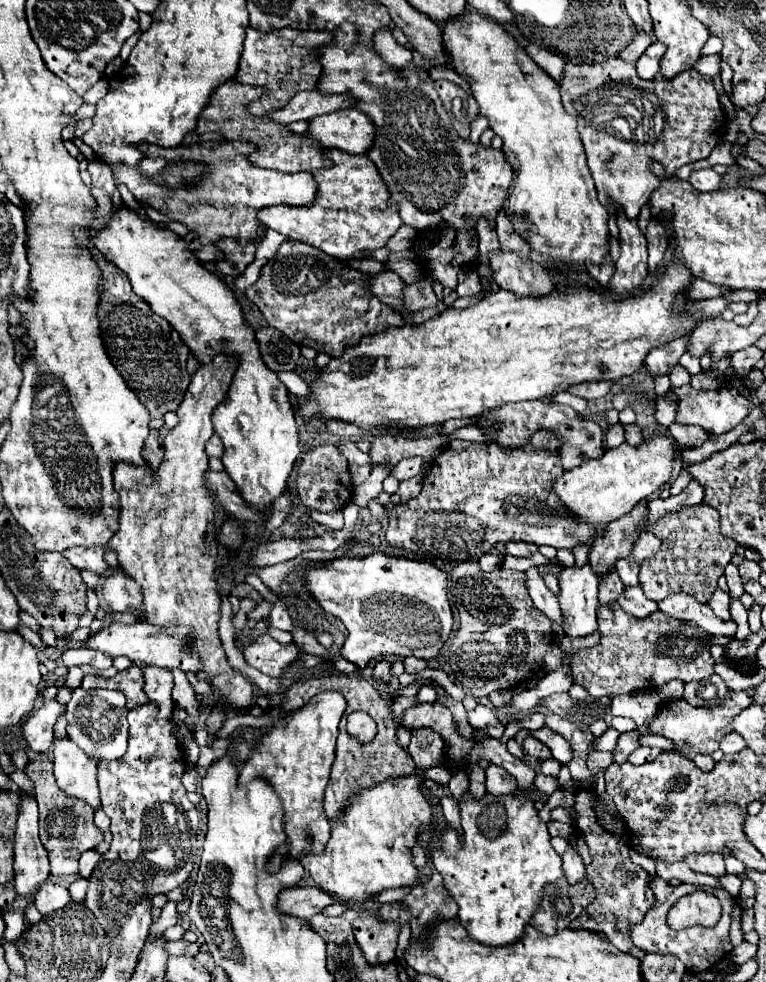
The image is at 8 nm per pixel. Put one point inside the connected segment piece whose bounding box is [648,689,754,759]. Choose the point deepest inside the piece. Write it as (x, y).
(693, 731)

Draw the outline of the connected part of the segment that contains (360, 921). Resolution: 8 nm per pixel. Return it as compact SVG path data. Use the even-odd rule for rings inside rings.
M360 913L354 925L354 939L370 965L388 965L396 957L398 923L378 921L370 913Z

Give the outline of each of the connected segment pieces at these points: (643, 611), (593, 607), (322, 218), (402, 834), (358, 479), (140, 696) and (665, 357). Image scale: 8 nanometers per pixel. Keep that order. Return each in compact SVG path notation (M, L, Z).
M636 585L636 587L626 587L624 593L622 593L622 597L618 597L618 605L620 605L626 613L630 613L630 615L634 615L634 617L638 617L638 619L648 617L650 613L656 611L656 601L648 599L648 597L644 595L642 587L638 587L638 585Z
M590 565L564 567L560 577L560 607L564 613L564 633L584 637L598 629L598 577Z
M326 149L324 155L334 165L312 173L318 183L314 203L306 207L264 207L258 211L258 221L290 239L298 239L342 259L362 257L362 251L384 247L400 229L402 221L398 217L398 209L388 203L390 193L386 193L386 185L378 175L378 169L374 169L374 163L366 155L350 155L340 149Z
M410 775L410 777L396 777L394 781L368 787L358 797L348 801L348 809L344 809L342 817L330 821L332 837L326 843L324 851L320 855L306 855L300 859L302 867L310 873L310 877L316 881L316 885L322 891L332 895L340 903L366 905L368 901L372 901L374 895L386 889L406 889L406 887L420 885L422 873L414 865L412 849L414 845L418 845L422 825L428 827L432 825L432 809L430 803L426 803L426 799L422 797L418 783L420 777Z
M348 441L348 443L342 443L340 447L340 453L348 459L348 465L350 465L350 471L352 471L352 477L354 477L354 485L360 485L372 471L372 461L370 461L370 455L366 453L360 453L354 445L354 441Z
M132 665L126 671L118 671L114 677L110 679L100 679L94 675L86 675L82 681L82 687L86 689L98 689L98 687L106 687L106 689L116 689L122 691L126 695L128 707L136 707L142 703L148 703L148 697L144 693L144 681L142 681L142 671L140 667Z
M688 333L682 337L676 337L664 345L654 347L648 357L646 357L646 367L652 371L652 375L666 375L682 357L686 343L688 343Z

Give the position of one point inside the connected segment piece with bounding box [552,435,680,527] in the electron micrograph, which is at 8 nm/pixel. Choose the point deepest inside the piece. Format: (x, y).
(598, 492)

